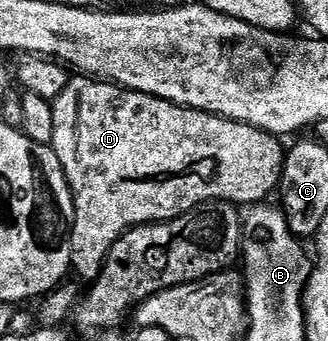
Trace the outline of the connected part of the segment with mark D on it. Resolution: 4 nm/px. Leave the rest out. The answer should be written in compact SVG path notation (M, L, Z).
M89 75L71 76L52 104L52 148L62 160L62 170L74 200L74 223L68 238L70 267L86 283L92 283L102 274L102 264L111 247L137 226L170 221L191 213L207 201L230 201L239 207L250 207L263 202L273 189L275 192L279 188L286 149L275 134L265 133L248 123L174 105Z

